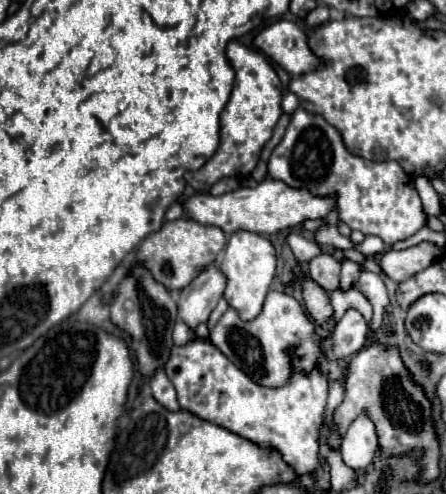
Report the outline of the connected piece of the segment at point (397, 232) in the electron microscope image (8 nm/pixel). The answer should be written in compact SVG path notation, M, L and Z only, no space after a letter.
M297 109L291 115L291 123L281 139L281 143L273 149L269 157L269 177L285 181L291 187L305 187L313 195L329 195L337 193L337 211L339 219L345 221L351 229L357 229L365 235L377 235L385 241L385 245L393 245L415 235L425 225L425 211L415 189L415 179L403 171L403 167L395 161L367 161L363 157L351 155L341 139L341 133L329 125L321 115L307 113L305 109Z

